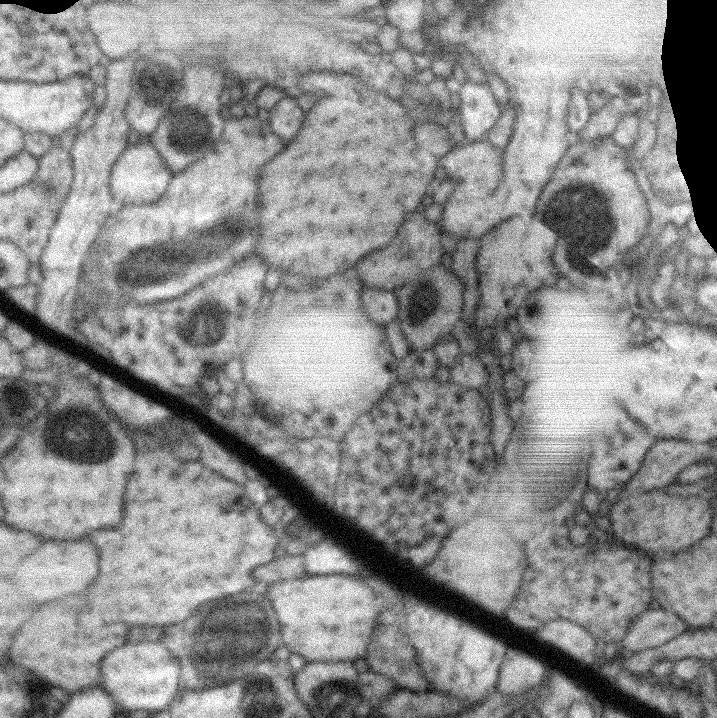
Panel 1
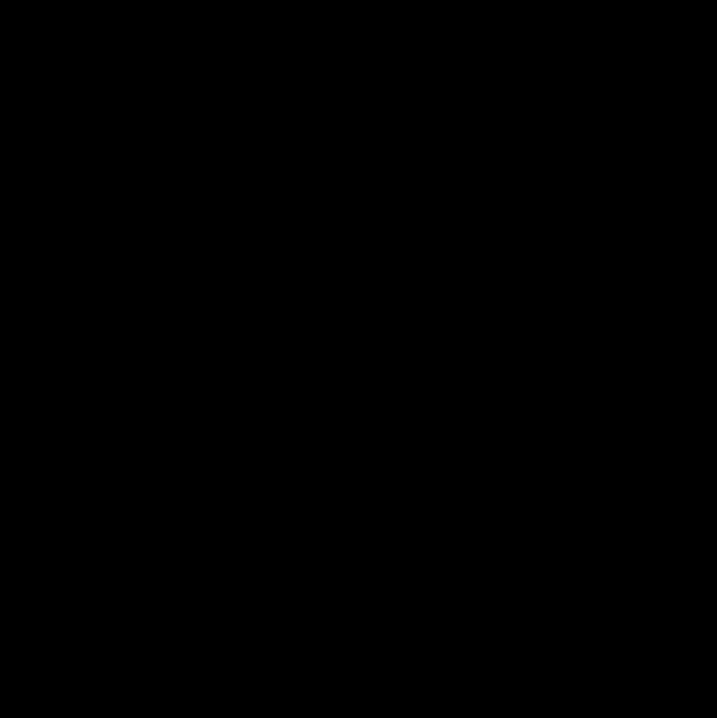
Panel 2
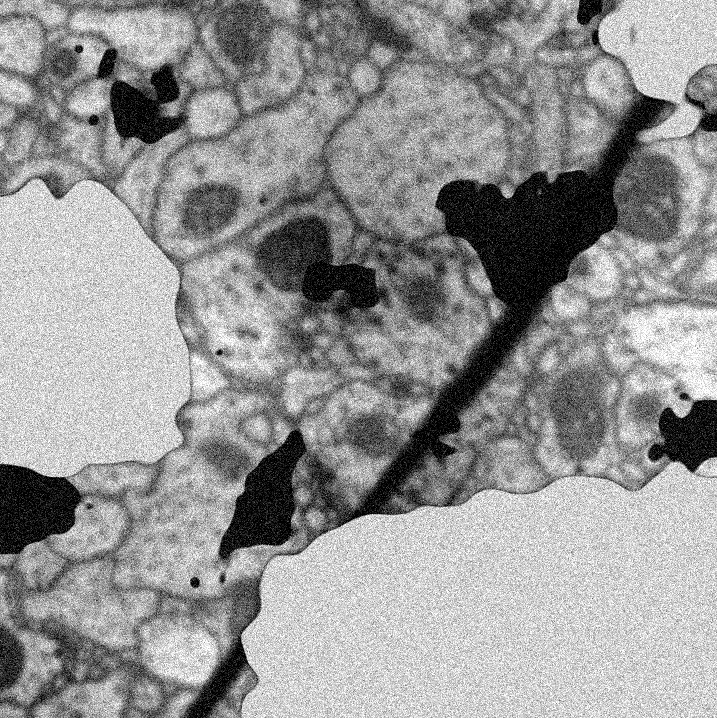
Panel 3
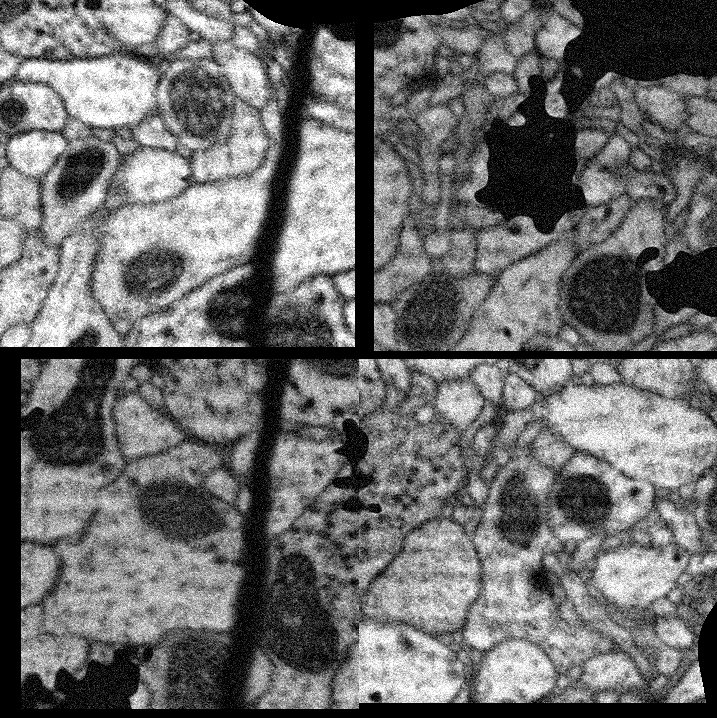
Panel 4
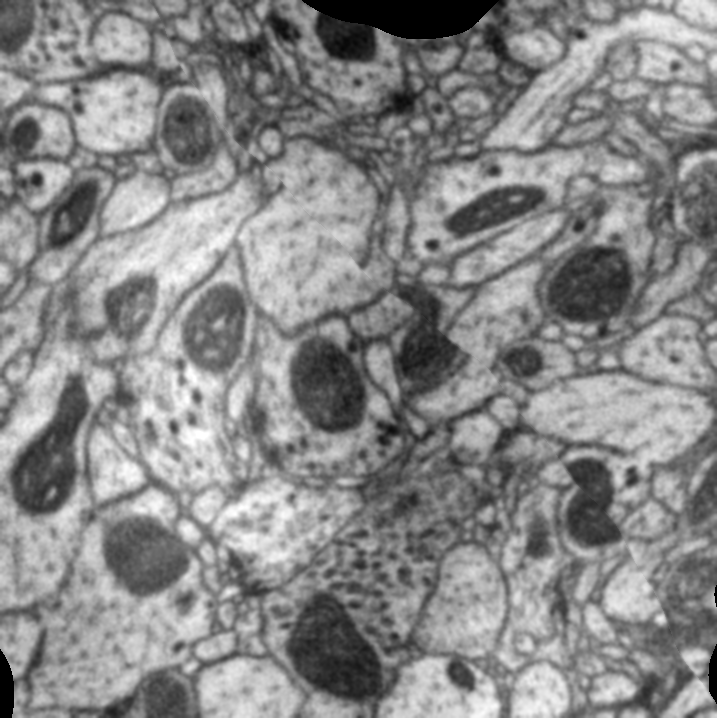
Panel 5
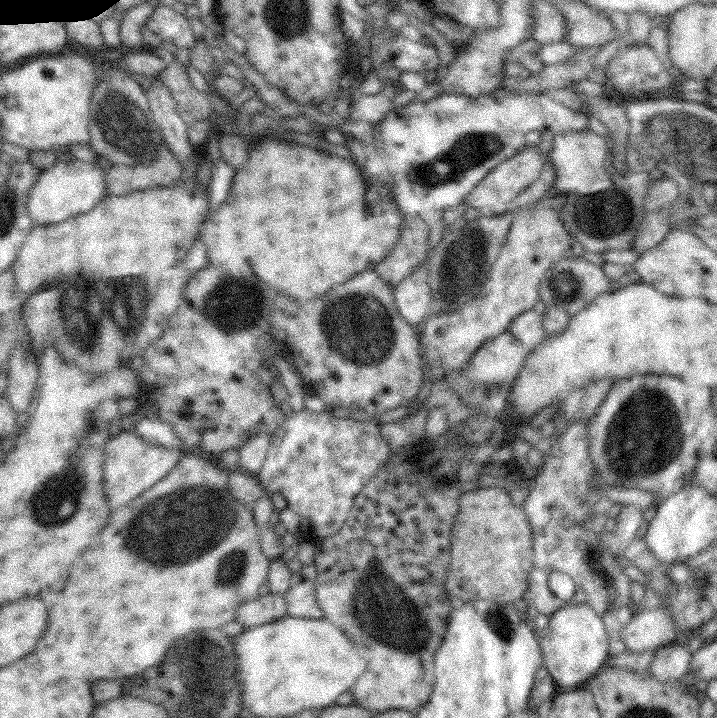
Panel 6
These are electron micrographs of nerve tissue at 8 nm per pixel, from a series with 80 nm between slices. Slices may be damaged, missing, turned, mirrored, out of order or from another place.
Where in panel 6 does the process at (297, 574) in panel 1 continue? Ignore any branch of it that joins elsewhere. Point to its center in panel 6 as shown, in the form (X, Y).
(267, 609)

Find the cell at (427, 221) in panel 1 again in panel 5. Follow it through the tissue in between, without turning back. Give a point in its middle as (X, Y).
(379, 274)

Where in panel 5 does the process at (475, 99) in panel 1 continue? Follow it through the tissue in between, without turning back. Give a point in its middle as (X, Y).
(536, 117)

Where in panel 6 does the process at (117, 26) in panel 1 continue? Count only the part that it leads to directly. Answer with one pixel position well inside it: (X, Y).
(20, 33)

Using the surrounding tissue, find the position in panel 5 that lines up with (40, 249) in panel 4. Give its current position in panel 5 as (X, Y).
(43, 281)

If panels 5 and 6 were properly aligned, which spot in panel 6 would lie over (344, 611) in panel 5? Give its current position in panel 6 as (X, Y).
(389, 563)

